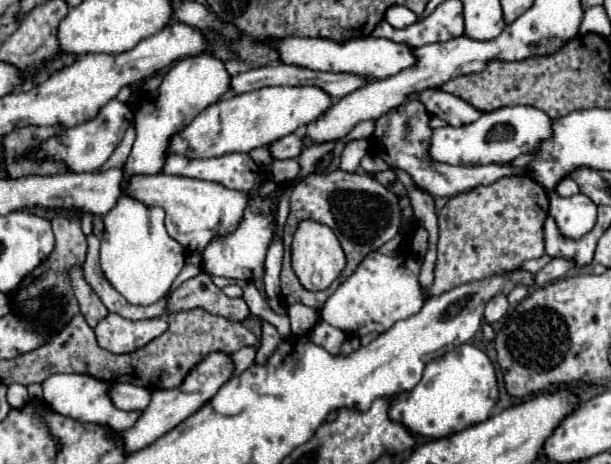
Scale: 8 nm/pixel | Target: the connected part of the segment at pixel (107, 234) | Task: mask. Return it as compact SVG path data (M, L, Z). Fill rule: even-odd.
M122 196L106 216L94 218L94 234L102 244L100 266L104 276L130 304L148 306L164 298L186 262L186 248L170 238L164 228L164 210L148 208L128 196Z

